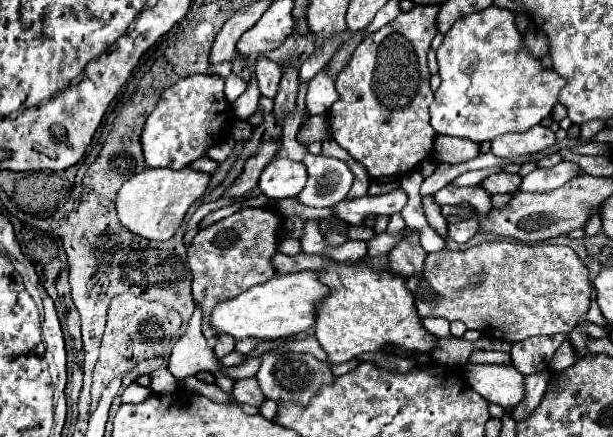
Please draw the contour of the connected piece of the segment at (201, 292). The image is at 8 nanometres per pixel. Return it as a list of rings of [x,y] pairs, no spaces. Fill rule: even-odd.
[[[243,207],[237,213],[203,227],[187,247],[187,263],[193,273],[193,299],[203,311],[203,335],[205,339],[215,339],[217,331],[211,327],[211,313],[213,307],[221,301],[227,301],[231,297],[237,297],[239,293],[247,291],[249,287],[257,283],[265,283],[275,275],[273,267],[273,255],[277,253],[277,243],[281,239],[281,217],[271,211],[269,207]]]

